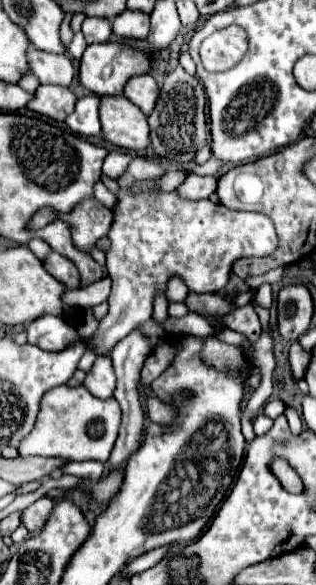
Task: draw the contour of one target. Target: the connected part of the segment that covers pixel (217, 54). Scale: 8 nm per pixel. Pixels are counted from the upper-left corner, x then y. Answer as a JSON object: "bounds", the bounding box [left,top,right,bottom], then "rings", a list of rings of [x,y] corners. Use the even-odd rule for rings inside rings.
{"bounds":[200,25,246,71],"rings":[[[231,25],[202,41],[200,57],[208,71],[228,71],[244,57],[246,49],[246,33],[237,25]]]}

